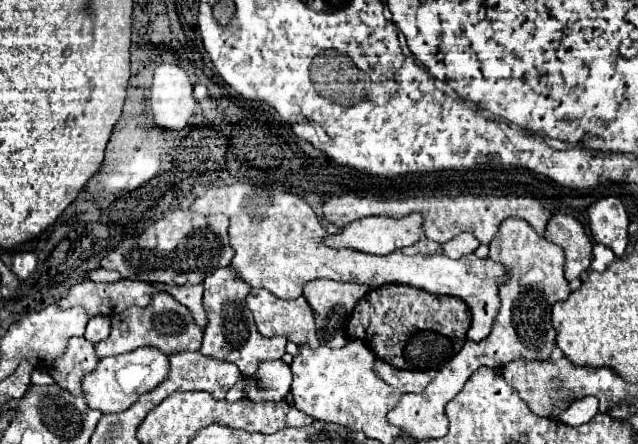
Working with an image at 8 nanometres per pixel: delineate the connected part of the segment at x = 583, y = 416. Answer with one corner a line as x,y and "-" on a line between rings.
585,397
577,403
573,403
569,409
565,409
557,419
565,425
571,425
571,427
577,427
581,423
587,423
593,415
597,415
597,399
595,397

